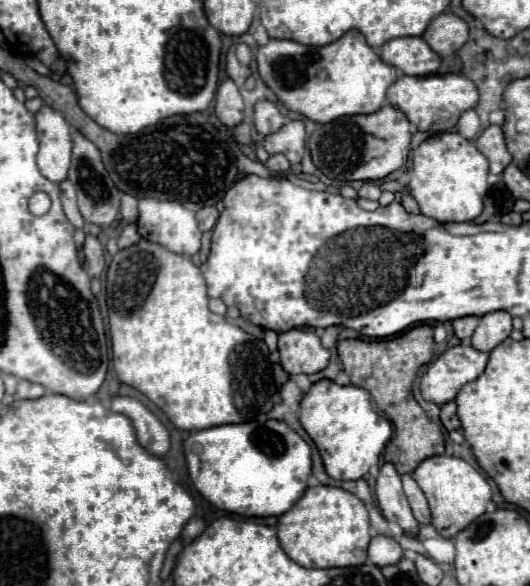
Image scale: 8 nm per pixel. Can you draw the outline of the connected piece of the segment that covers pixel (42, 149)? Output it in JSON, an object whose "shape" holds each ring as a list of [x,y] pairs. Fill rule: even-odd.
{"shape":[[[41,106],[41,110],[35,114],[35,122],[39,136],[39,172],[51,182],[61,184],[63,180],[67,180],[71,166],[71,126],[65,122],[61,112],[49,106]]]}

